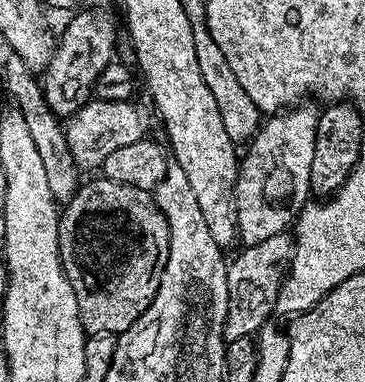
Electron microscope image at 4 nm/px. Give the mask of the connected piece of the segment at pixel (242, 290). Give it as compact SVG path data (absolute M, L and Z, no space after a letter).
M289 234L273 235L268 241L260 241L251 247L243 246L242 252L235 259L229 260L226 268L228 277L228 307L226 323L222 326L222 336L228 341L240 337L257 336L258 331L267 326L269 315L275 314L274 306L278 300L278 293L282 288L282 280L290 266L290 256L294 253L294 240Z

